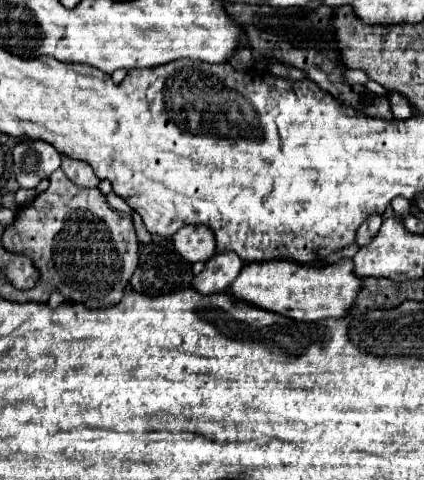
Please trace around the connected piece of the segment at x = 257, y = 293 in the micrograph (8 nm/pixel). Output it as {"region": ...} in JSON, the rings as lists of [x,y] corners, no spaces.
{"region":[[[348,257],[322,267],[300,265],[292,261],[268,261],[244,265],[238,279],[232,283],[230,293],[236,299],[244,299],[256,307],[264,307],[296,321],[320,321],[348,315],[358,293],[362,291],[362,281],[364,279],[354,273],[352,259]]]}

